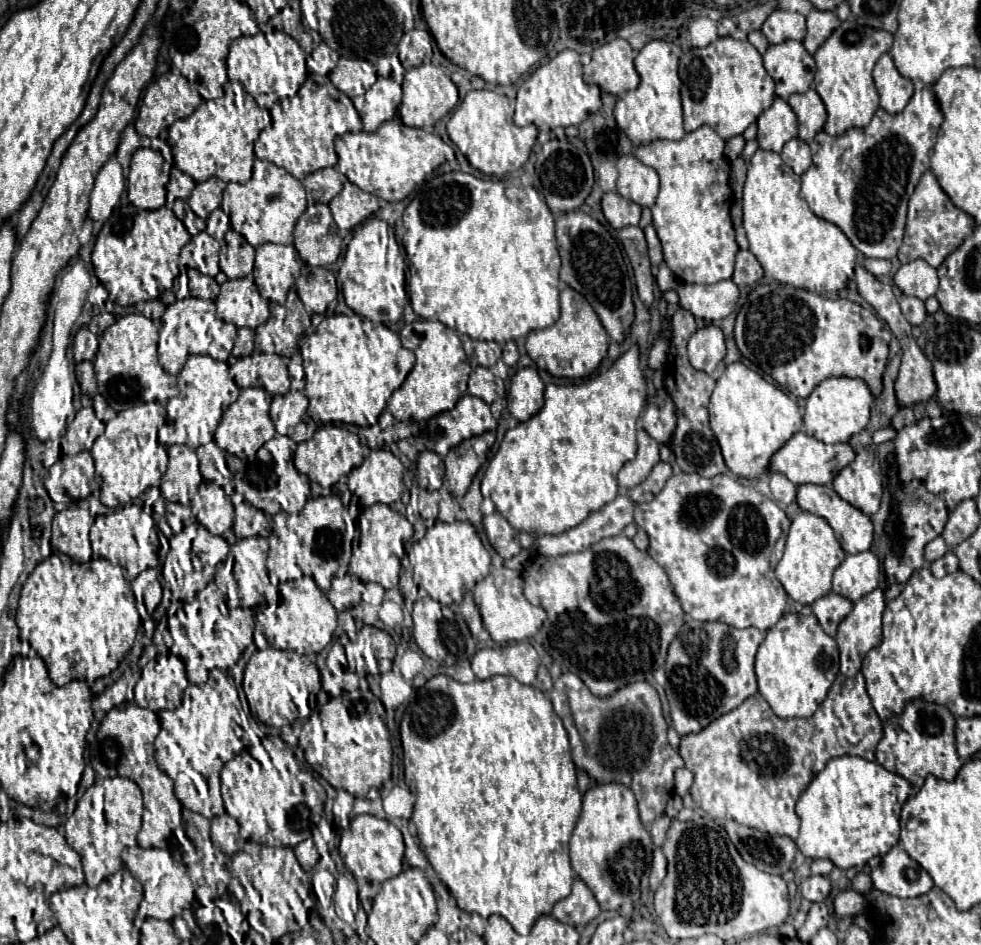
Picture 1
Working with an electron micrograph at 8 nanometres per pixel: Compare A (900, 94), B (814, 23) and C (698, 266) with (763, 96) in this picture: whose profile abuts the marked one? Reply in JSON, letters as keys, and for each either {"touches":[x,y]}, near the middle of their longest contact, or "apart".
{"A":"apart","B":"apart","C":{"touches":[708,126]}}

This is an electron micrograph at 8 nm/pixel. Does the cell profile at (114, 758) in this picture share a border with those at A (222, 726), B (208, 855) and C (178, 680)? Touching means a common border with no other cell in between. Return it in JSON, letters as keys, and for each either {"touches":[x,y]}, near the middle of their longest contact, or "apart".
{"A":{"touches":[158,765]},"B":{"touches":[182,819]},"C":{"touches":[144,708]}}

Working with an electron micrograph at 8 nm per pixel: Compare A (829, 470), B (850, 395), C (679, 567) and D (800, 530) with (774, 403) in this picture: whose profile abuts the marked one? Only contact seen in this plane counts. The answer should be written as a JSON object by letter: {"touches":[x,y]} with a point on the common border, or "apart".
{"A":{"touches":[778,449]},"B":{"touches":[802,417]},"C":{"touches":[737,476]},"D":"apart"}

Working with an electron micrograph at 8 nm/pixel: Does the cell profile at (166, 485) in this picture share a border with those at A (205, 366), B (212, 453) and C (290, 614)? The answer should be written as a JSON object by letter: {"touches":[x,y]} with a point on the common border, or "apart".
{"A":{"touches":[189,446]},"B":{"touches":[198,465]},"C":"apart"}

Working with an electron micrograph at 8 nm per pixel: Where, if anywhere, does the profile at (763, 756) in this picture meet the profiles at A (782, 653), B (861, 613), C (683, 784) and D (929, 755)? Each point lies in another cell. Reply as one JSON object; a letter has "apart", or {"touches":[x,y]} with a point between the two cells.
{"A":{"touches":[797,717]},"B":{"touches":[849,676]},"C":{"touches":[692,776]},"D":{"touches":[879,739]}}

